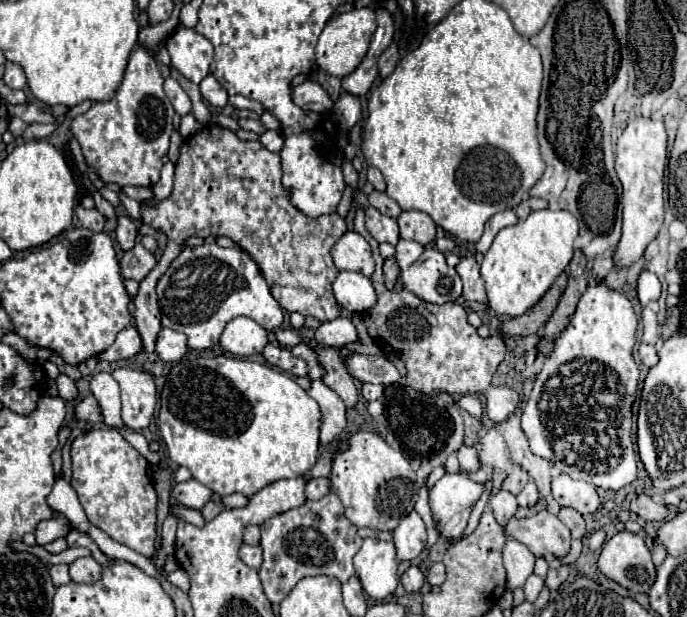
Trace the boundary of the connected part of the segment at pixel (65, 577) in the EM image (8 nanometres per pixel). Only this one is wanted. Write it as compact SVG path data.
M54 565L50 567L50 575L52 575L52 581L56 587L60 585L66 585L70 581L70 575L68 575L68 565Z

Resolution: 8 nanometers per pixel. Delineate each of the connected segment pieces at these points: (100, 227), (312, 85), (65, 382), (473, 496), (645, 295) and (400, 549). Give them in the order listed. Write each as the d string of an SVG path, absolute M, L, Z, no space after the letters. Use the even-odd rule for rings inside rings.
M78 205L74 211L76 211L76 217L78 217L82 227L86 227L90 231L104 231L106 219L96 209L84 209L84 207Z
M306 81L298 87L294 87L292 97L294 97L294 103L300 105L302 109L316 111L316 113L326 113L334 105L328 91L318 81Z
M60 374L56 379L58 395L65 401L73 402L78 398L78 391L72 379L65 374Z
M446 473L430 487L428 503L442 537L452 539L462 535L474 503L482 495L482 487L462 473Z
M642 271L638 277L638 301L640 305L648 305L650 301L656 301L660 297L660 281L654 273Z
M416 511L406 515L392 535L398 561L414 561L426 547L426 525Z

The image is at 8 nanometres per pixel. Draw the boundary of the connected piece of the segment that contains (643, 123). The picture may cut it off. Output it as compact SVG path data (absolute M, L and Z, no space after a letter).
M636 117L628 123L618 139L616 173L622 181L622 237L614 251L614 265L618 269L630 267L638 261L646 245L658 235L664 223L664 167L666 167L666 129L662 121Z

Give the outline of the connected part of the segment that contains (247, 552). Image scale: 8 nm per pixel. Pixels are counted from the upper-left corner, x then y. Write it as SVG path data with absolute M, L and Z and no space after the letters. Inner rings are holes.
M242 545L240 559L248 567L252 567L252 569L260 569L260 565L262 565L262 549L260 547L254 547L254 545Z

